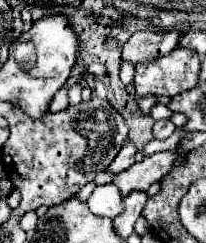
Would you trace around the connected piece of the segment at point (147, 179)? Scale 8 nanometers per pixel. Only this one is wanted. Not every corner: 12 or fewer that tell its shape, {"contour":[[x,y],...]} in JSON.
{"contour":[[158,152],[118,172],[122,196],[146,192],[170,172],[178,152]]}

